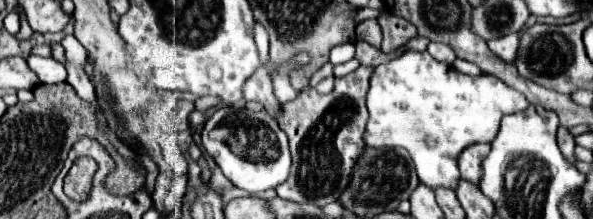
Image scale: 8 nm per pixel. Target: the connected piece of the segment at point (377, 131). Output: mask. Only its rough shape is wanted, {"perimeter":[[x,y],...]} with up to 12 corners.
{"perimeter":[[404,52],[370,78],[366,146],[456,190],[458,156],[530,102]]}

